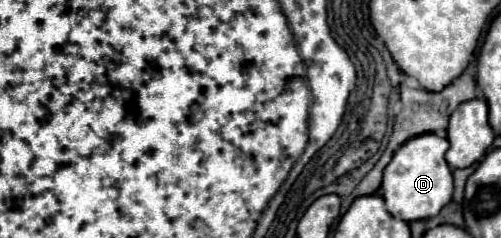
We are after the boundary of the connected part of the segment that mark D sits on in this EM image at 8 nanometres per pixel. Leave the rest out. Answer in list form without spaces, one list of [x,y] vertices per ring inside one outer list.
[[[421,134],[407,140],[393,156],[393,160],[383,170],[381,196],[393,218],[415,222],[435,218],[443,206],[451,202],[453,194],[453,176],[451,168],[445,162],[445,152],[449,142],[437,134]]]

